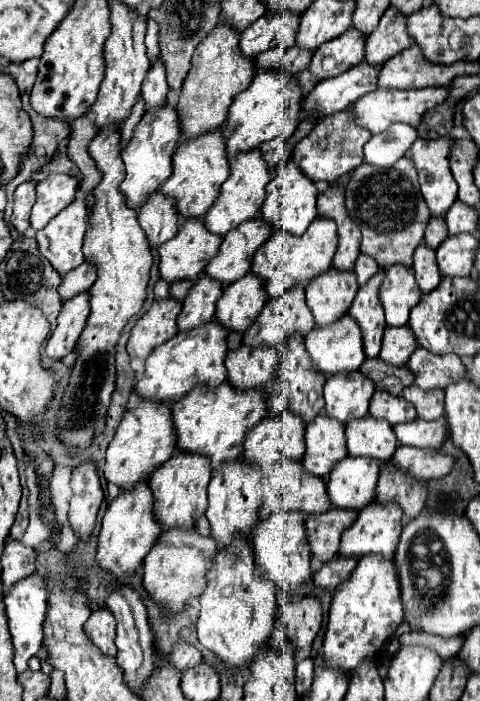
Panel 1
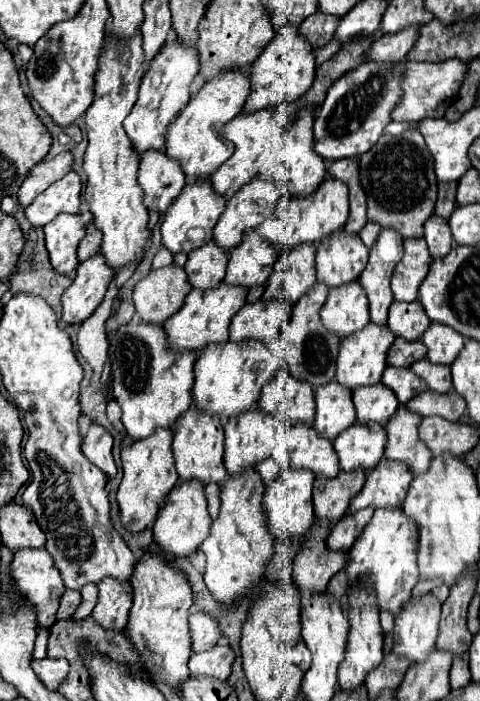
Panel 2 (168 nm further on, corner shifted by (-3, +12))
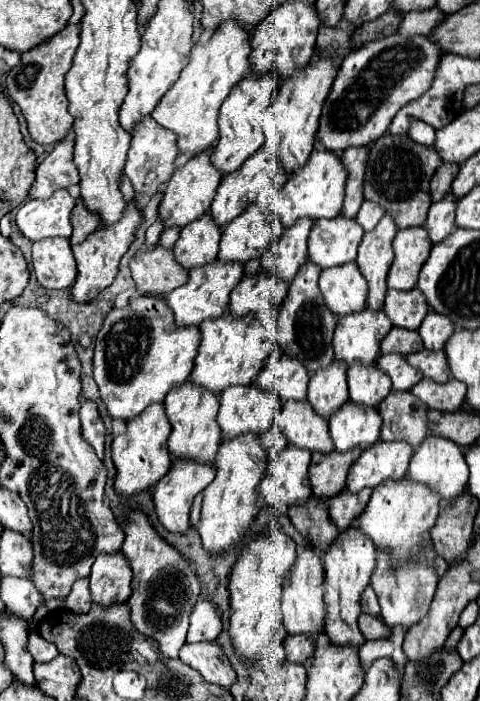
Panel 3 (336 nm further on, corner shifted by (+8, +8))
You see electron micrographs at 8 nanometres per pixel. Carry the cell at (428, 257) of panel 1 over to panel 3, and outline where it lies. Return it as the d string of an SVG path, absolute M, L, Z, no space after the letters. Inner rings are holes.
M449 192L443 200L431 204L425 230L429 232L433 244L441 242L443 238L449 236L449 232L455 230L455 208L457 208L457 196L453 196L453 192Z

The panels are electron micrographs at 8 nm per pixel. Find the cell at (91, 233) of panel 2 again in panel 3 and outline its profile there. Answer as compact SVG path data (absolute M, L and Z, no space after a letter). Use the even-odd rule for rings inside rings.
M77 196L75 208L71 212L71 226L73 226L73 236L69 240L71 244L83 242L93 230L99 228L99 216L95 212L89 212L89 208L85 208L81 196Z

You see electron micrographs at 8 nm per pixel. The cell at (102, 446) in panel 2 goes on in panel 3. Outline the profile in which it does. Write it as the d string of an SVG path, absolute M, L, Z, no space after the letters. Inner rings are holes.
M83 400L81 404L81 430L83 438L95 448L95 454L103 458L105 448L105 424L97 412L97 404L93 400Z

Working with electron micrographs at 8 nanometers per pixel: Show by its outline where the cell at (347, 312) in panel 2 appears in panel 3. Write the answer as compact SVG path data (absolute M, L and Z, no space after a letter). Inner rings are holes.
M355 260L353 264L343 264L341 268L323 270L319 278L319 288L323 292L327 308L335 316L359 312L365 308L367 284Z

